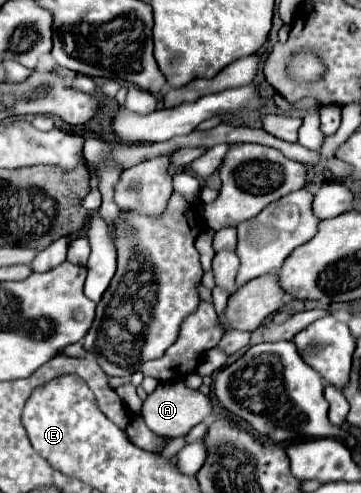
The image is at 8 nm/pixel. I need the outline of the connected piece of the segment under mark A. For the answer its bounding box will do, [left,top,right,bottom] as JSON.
[141,380,211,438]

